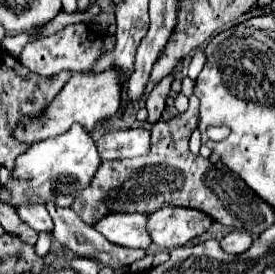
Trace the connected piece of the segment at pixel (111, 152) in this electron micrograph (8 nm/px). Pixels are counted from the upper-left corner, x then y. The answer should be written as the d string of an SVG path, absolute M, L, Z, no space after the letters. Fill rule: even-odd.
M144 127L124 129L124 131L110 129L96 143L102 161L138 157L150 151L150 131Z

